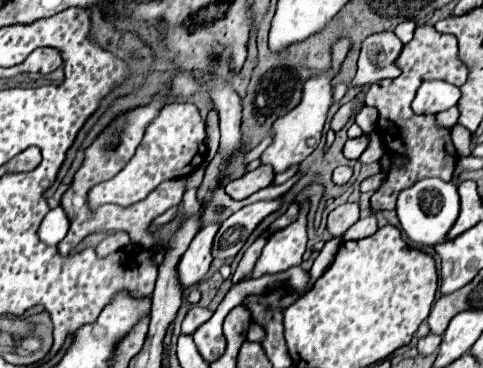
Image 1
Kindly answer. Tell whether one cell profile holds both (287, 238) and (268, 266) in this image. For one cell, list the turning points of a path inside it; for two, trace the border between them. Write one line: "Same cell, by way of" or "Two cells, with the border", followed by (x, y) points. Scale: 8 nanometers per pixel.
Same cell, by way of (282, 253)

